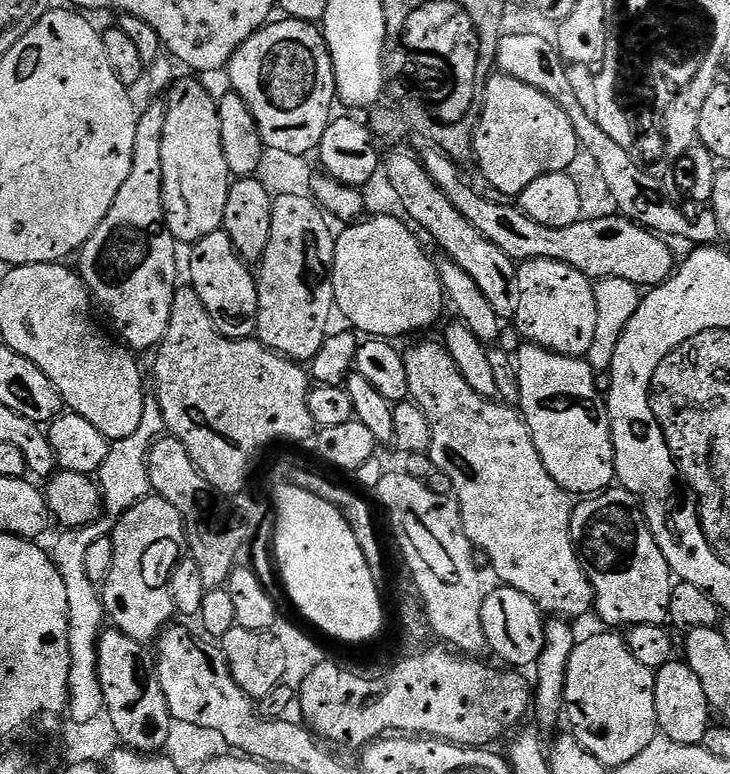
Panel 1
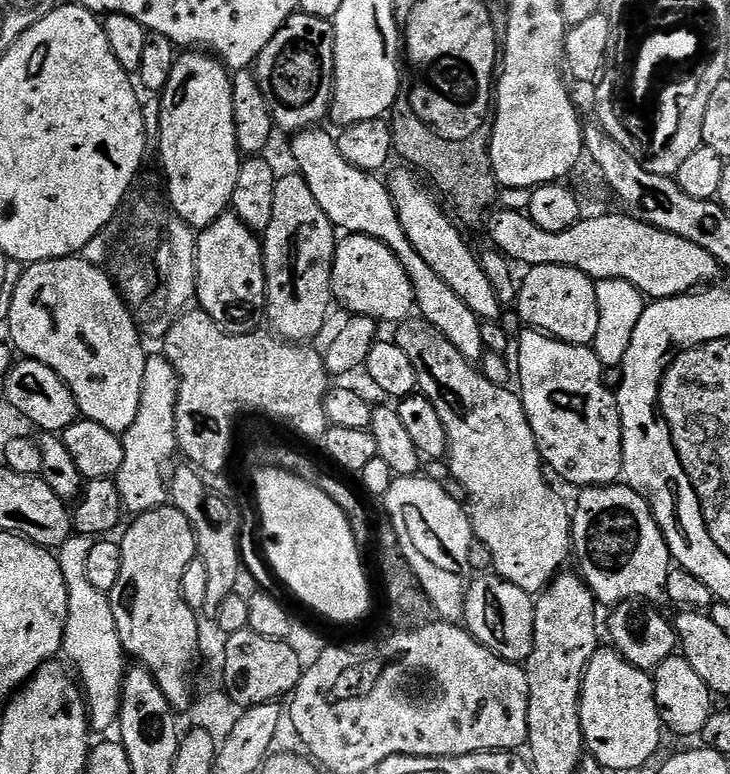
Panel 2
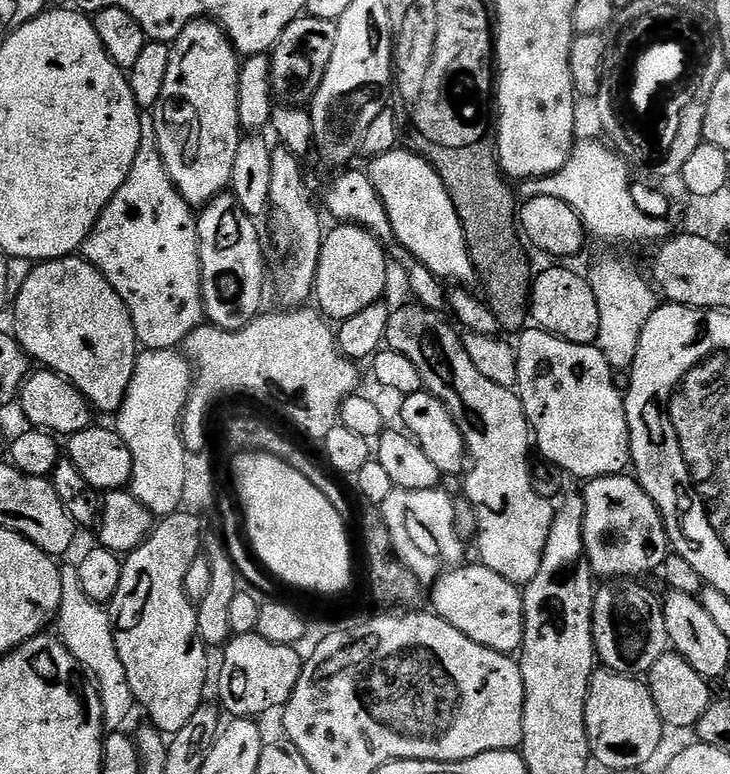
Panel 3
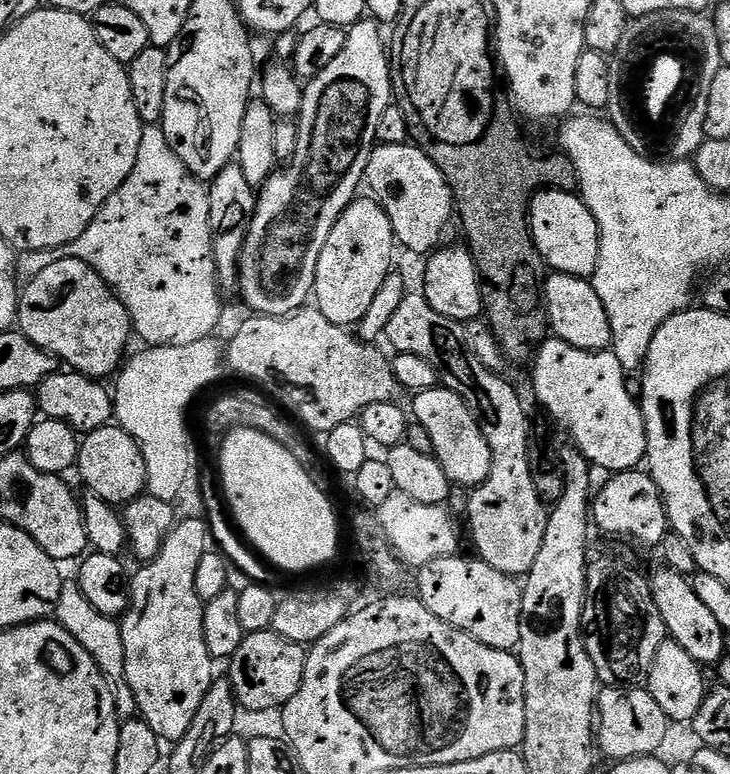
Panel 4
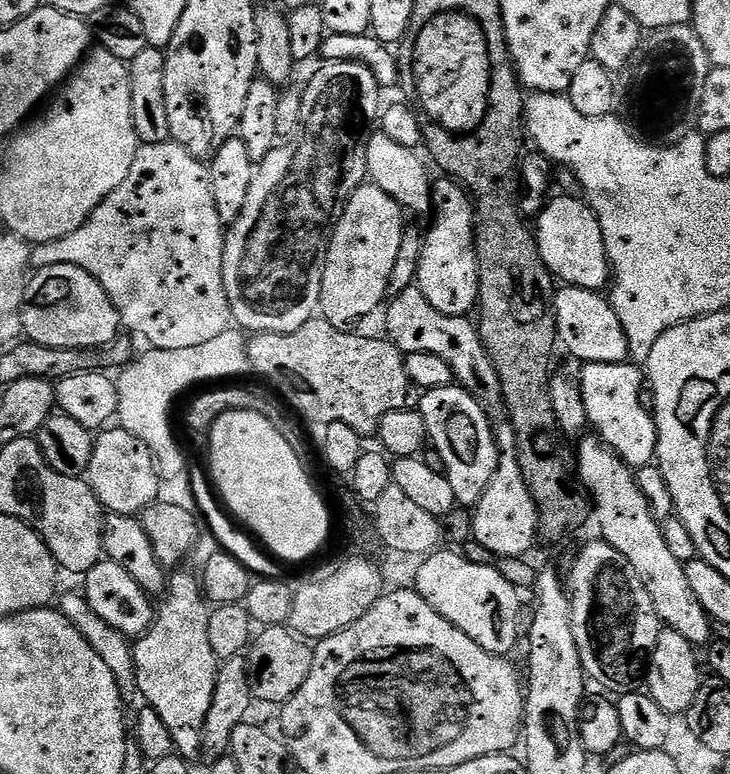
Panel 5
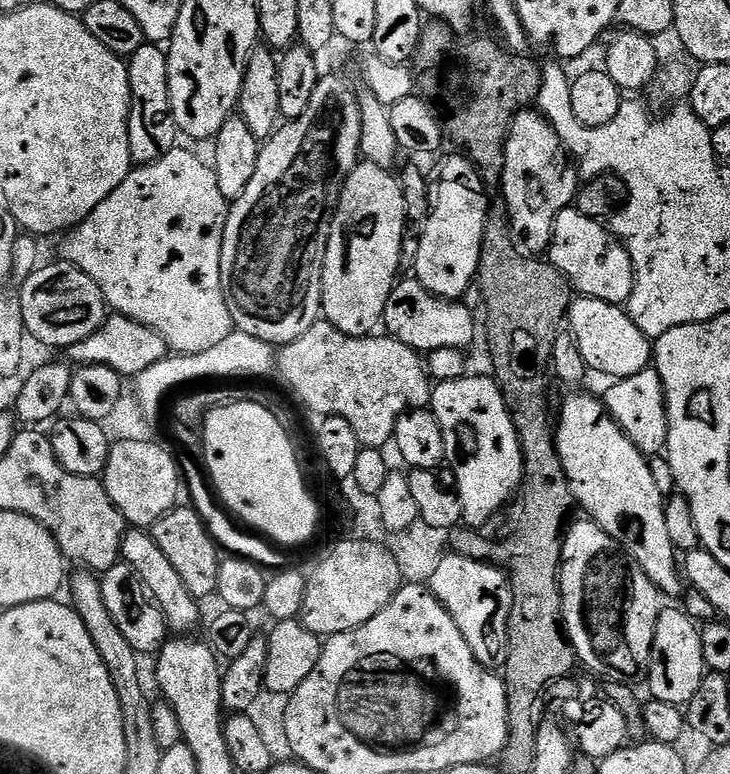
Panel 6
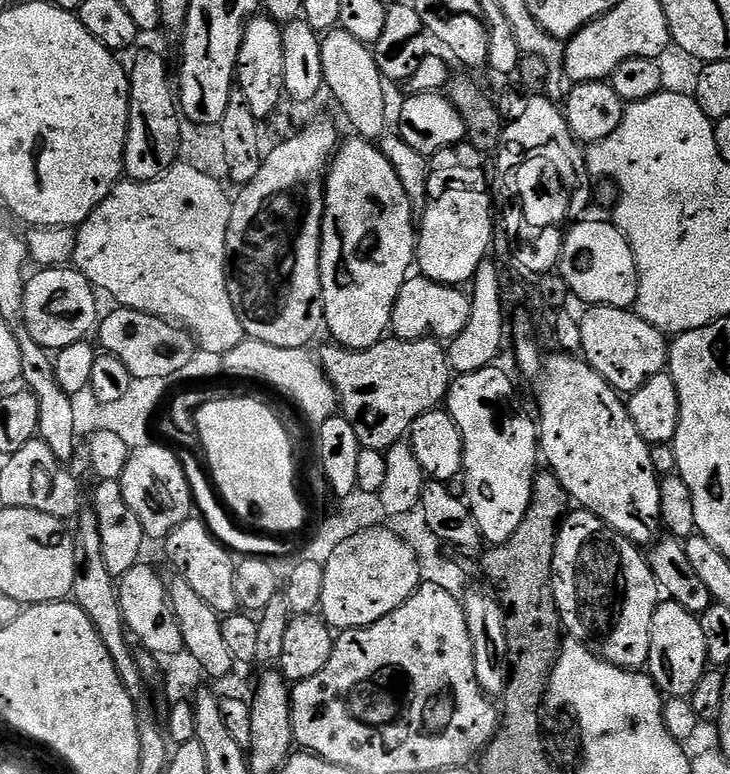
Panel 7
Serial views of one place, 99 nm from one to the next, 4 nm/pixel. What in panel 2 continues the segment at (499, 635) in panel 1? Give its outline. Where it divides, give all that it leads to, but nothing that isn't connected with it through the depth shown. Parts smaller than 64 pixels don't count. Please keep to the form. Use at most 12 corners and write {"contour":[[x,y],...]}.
{"contour":[[495,574],[464,595],[467,631],[503,660],[527,661],[534,600]]}

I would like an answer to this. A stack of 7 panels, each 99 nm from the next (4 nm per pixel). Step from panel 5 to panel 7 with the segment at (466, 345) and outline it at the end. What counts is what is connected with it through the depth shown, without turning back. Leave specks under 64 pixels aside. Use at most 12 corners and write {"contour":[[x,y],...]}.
{"contour":[[409,275],[394,302],[397,340],[458,336],[469,293]]}

